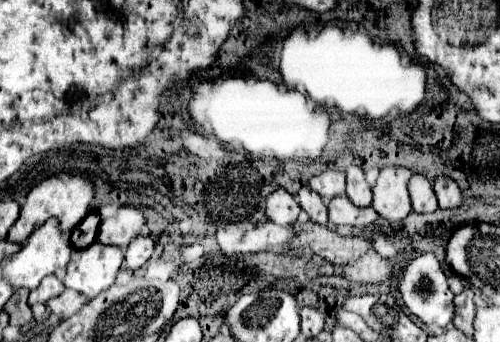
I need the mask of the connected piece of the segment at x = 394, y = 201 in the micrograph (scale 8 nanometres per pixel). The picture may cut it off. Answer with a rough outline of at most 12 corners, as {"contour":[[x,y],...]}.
{"contour":[[384,167],[372,209],[386,221],[404,219],[410,207],[406,167]]}

